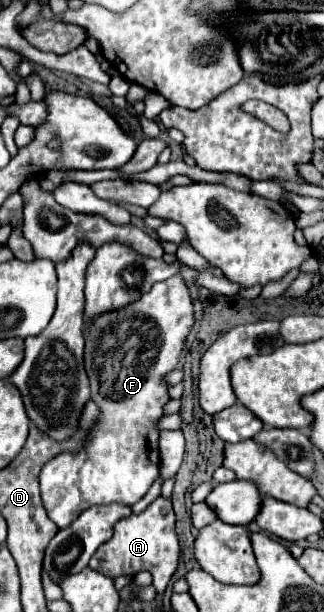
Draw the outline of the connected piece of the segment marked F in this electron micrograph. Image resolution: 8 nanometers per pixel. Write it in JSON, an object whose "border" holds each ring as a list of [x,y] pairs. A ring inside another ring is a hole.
{"border":[[[174,275],[166,281],[156,283],[142,299],[122,307],[122,311],[110,311],[98,315],[98,319],[86,323],[84,327],[84,367],[90,379],[90,399],[98,403],[100,415],[92,425],[86,443],[76,453],[62,453],[50,459],[40,471],[40,497],[48,517],[58,525],[58,529],[68,527],[86,507],[104,503],[124,503],[134,505],[146,495],[160,471],[158,449],[150,447],[150,441],[158,441],[160,429],[156,427],[164,415],[164,405],[170,401],[170,385],[164,377],[176,369],[178,357],[186,345],[186,337],[194,325],[194,305],[182,275]]]}

